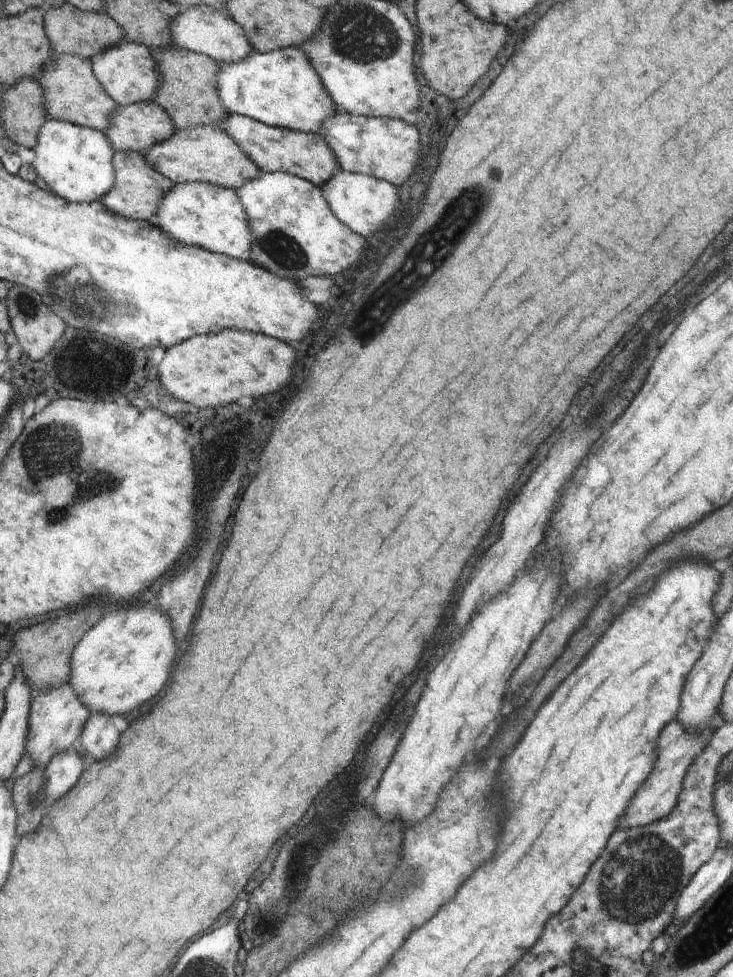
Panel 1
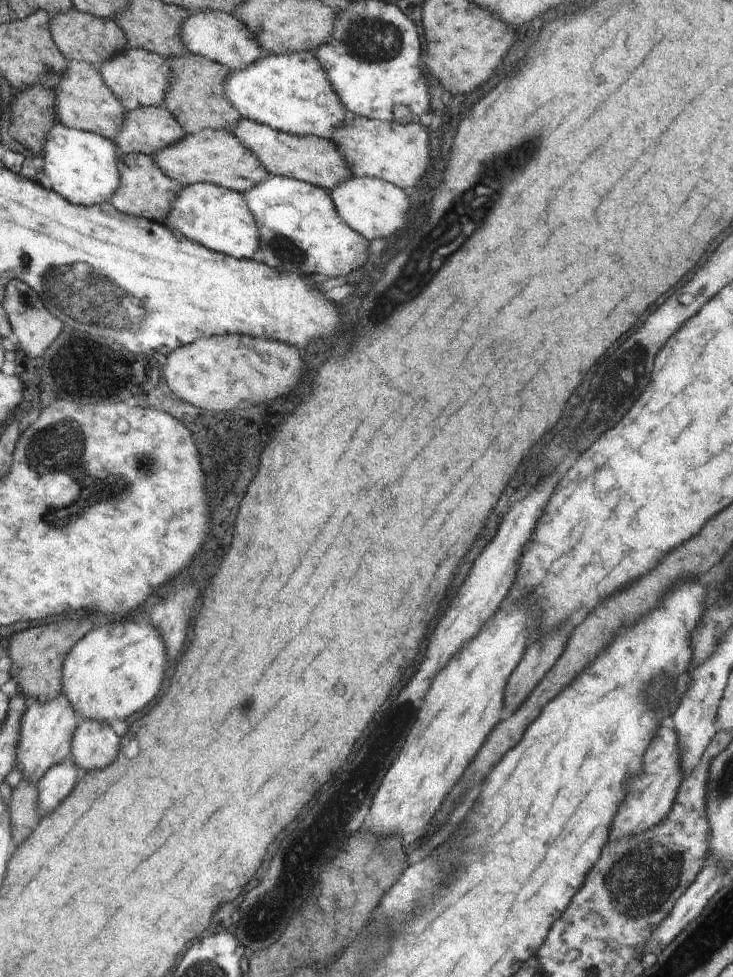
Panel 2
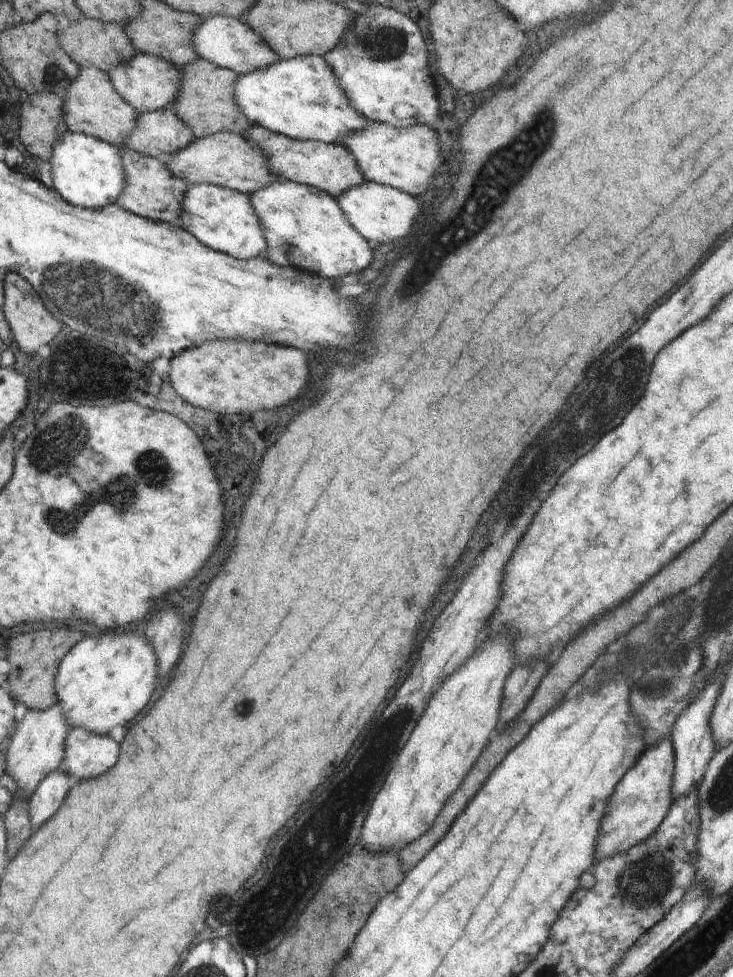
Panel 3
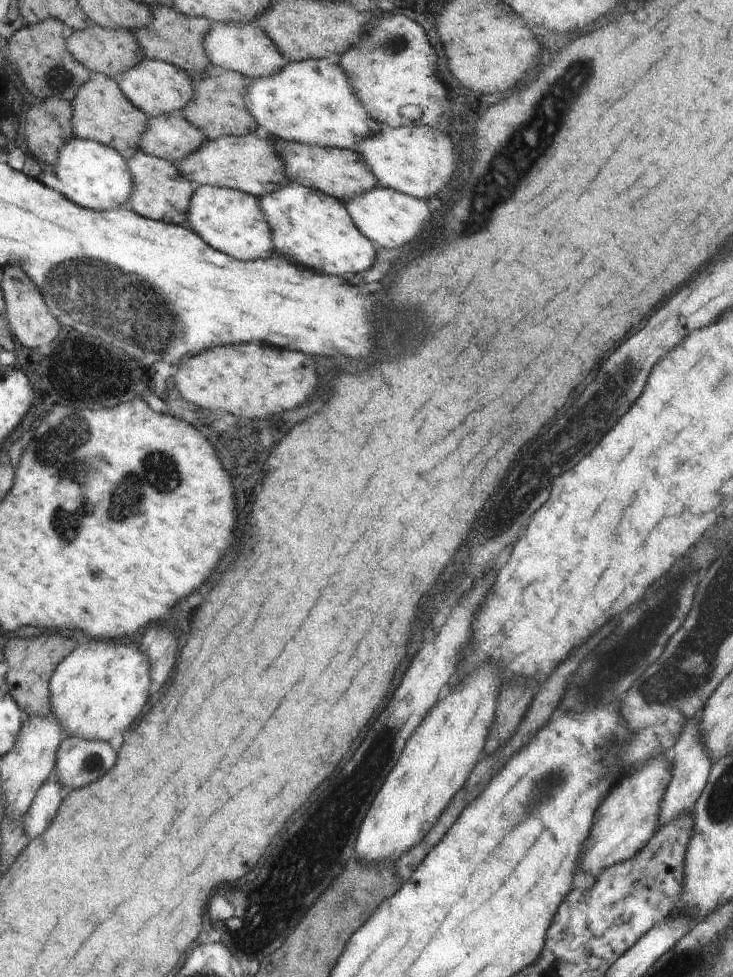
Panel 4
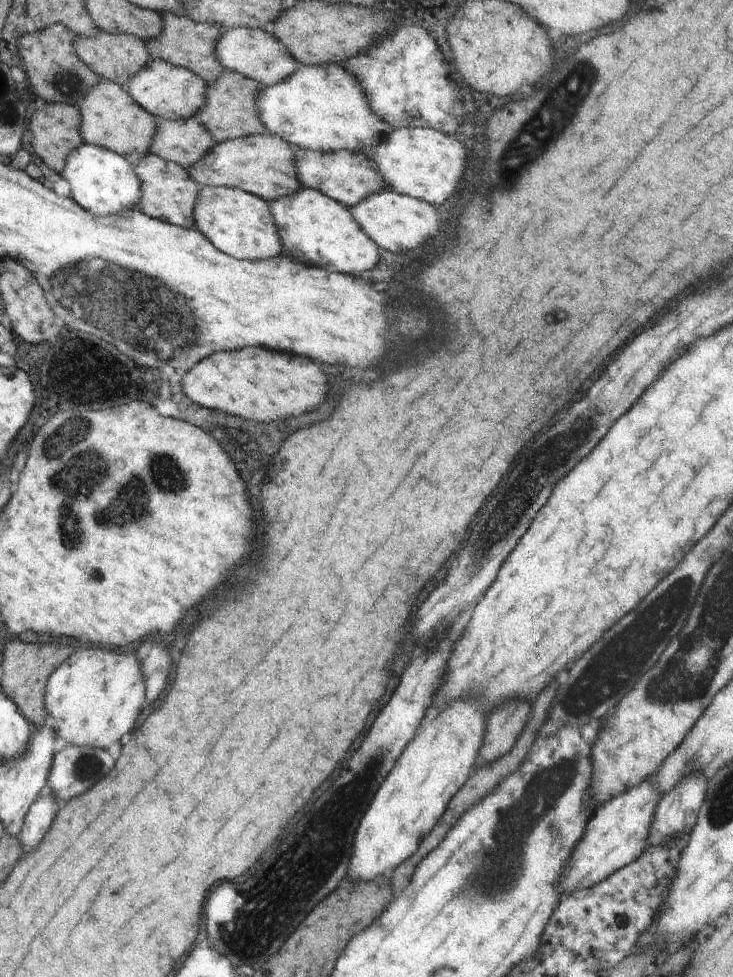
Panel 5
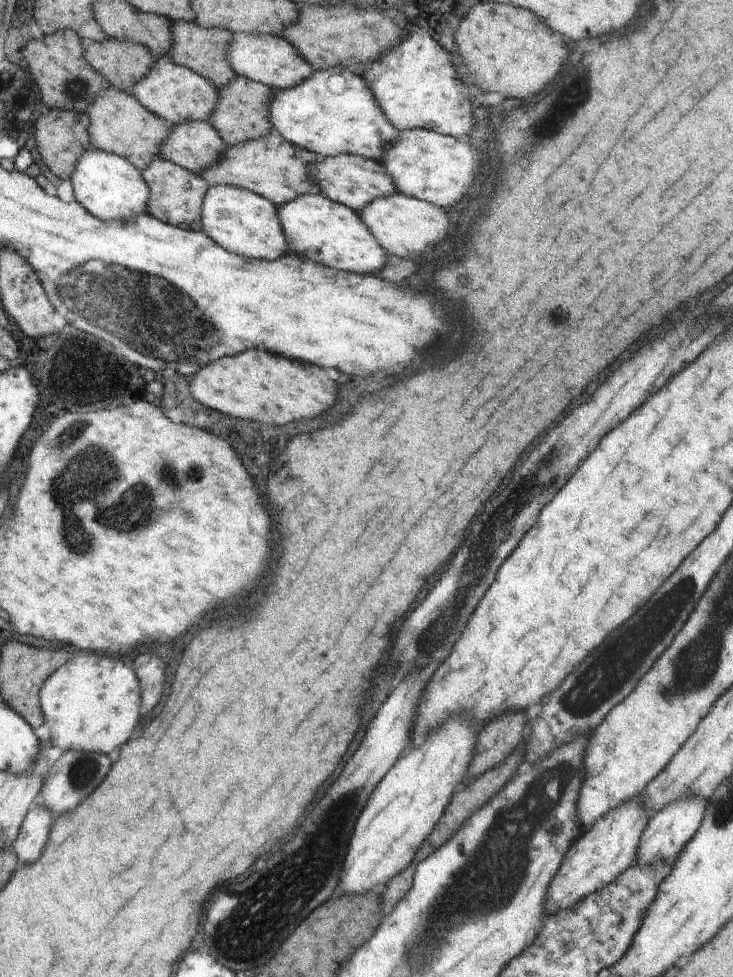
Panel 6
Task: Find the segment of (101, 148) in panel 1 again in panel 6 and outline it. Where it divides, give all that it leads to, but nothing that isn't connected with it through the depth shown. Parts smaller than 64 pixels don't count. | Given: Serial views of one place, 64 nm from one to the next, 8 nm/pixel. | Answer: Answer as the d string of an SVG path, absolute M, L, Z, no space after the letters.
M93 148L86 151L70 178L77 201L86 210L104 221L129 221L148 214L151 189L143 173L120 155Z

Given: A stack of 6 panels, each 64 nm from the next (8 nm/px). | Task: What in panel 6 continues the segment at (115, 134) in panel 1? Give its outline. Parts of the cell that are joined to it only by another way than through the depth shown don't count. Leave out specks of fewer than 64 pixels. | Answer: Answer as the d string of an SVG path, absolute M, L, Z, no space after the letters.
M186 121L181 125L170 125L168 138L161 146L160 157L173 162L193 173L203 173L208 167L215 165L227 144L221 139L217 130L208 121Z

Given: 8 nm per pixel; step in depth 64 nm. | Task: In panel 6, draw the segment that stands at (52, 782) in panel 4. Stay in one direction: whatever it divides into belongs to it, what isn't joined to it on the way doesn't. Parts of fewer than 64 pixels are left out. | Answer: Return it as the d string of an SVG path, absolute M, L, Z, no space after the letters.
M39 803L28 809L22 832L11 846L21 864L22 862L24 864L38 862L38 858L46 846L52 820L54 818L52 818L50 810Z

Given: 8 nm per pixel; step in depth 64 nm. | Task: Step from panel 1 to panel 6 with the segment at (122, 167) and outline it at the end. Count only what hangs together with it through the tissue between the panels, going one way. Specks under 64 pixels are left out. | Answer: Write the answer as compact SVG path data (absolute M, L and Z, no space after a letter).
M160 156L154 159L142 173L151 189L151 202L147 208L148 214L181 229L201 230L203 227L201 206L209 187L204 178L173 162L165 161Z

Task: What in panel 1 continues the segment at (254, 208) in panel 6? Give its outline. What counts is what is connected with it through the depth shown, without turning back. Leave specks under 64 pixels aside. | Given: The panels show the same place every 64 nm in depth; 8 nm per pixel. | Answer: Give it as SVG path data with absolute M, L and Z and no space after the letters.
M200 181L175 183L158 207L157 224L174 241L213 253L225 254L239 261L248 261L251 251L251 228L248 215L234 189Z

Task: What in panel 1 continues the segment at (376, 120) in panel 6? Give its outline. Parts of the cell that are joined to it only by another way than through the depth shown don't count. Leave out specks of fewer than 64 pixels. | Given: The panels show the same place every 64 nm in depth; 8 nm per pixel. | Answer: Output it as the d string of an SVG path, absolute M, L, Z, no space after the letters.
M286 47L269 53L256 51L239 63L222 64L217 72L217 93L230 114L244 115L268 126L303 133L320 133L323 122L338 112L316 69L300 47Z

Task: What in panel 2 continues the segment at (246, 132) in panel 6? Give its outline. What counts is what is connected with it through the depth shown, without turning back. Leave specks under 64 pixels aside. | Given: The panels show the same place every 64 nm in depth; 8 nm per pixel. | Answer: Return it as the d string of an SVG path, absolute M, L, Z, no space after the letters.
M194 53L184 57L169 57L168 62L171 68L171 86L165 94L163 106L172 113L186 134L191 135L204 129L231 132L242 118L225 96L225 82L232 71L226 65Z

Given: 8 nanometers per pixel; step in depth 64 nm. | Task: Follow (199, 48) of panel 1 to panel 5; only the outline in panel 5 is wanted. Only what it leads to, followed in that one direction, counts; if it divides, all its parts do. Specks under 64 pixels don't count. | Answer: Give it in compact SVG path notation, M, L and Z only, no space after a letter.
M244 27L227 29L217 42L215 55L224 68L247 76L264 87L284 82L302 66L289 53L288 47L272 34L272 30Z

